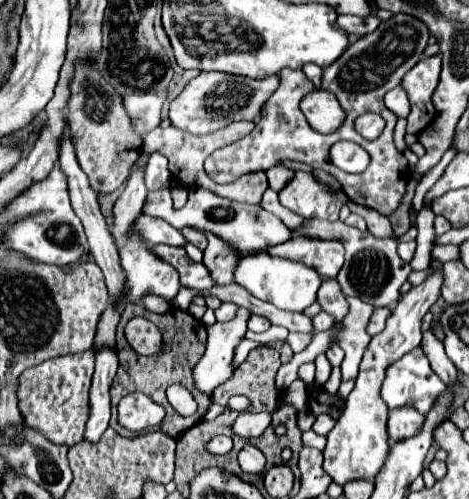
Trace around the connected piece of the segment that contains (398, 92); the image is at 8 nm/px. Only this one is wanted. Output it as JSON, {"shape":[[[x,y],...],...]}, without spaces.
{"shape":[[[395,87],[385,95],[385,105],[397,117],[407,117],[409,115],[409,99],[407,99],[407,93],[401,87]]]}

